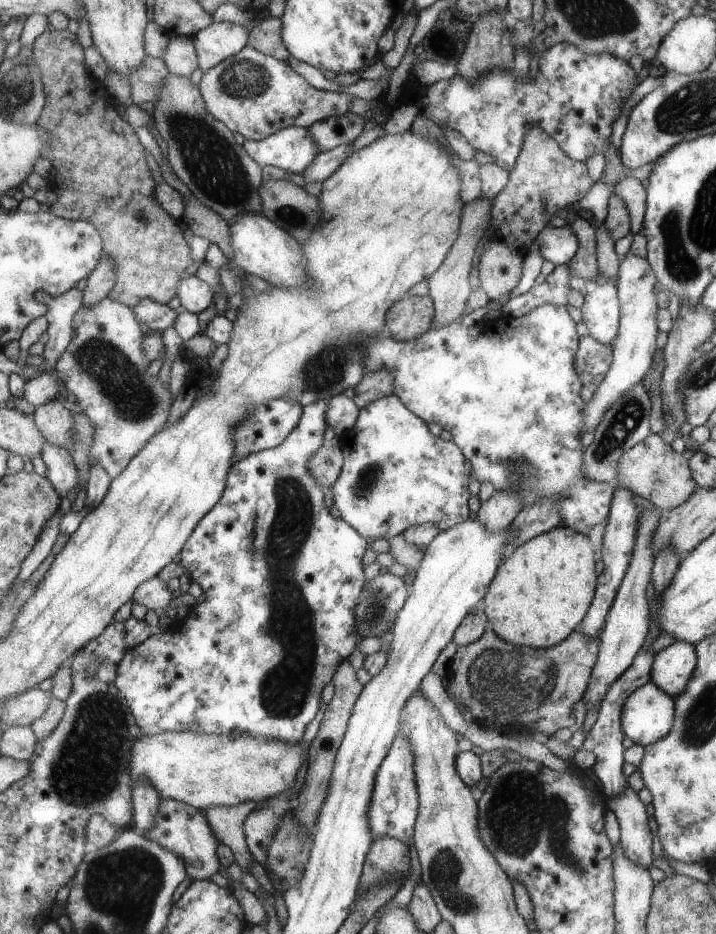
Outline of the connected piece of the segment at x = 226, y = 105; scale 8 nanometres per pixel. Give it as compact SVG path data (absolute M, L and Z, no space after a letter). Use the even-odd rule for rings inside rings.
M246 45L234 56L207 70L200 82L205 107L232 132L251 141L261 141L286 127L312 127L329 116L344 116L353 106L354 95L312 87L287 61Z

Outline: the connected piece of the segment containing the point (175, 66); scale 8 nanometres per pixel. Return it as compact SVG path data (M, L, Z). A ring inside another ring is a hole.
M171 35L163 59L170 73L190 78L199 66L199 58L194 41L184 35Z

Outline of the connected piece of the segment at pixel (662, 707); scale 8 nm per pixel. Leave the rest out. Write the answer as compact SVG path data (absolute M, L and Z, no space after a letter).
M650 681L626 700L621 714L623 733L636 745L651 745L665 738L674 727L673 696Z

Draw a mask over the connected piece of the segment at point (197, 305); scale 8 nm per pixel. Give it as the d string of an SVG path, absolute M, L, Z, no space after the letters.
M196 275L180 280L177 288L177 295L180 298L180 311L200 314L211 304L215 304L213 288Z

